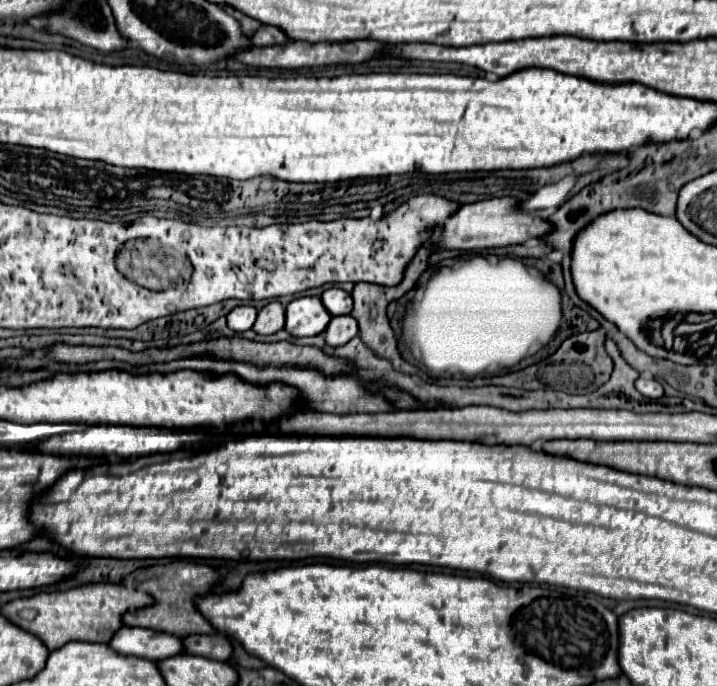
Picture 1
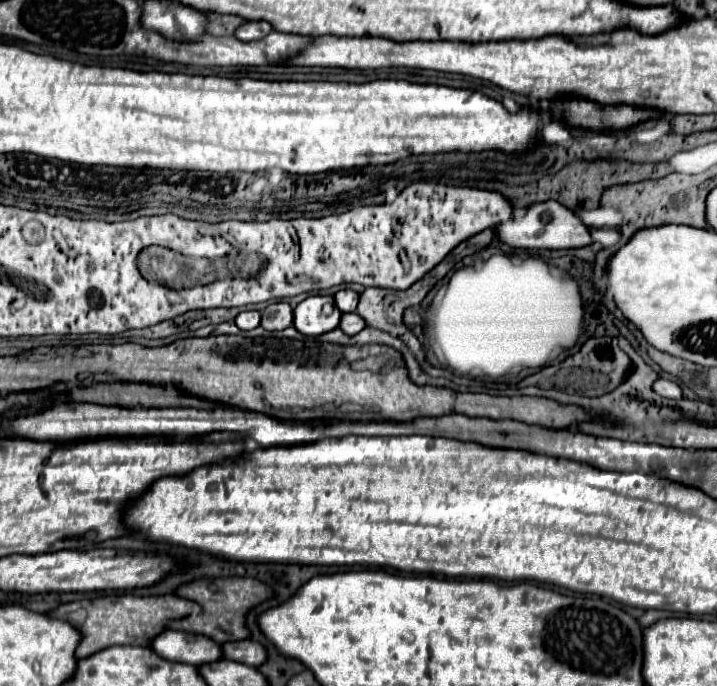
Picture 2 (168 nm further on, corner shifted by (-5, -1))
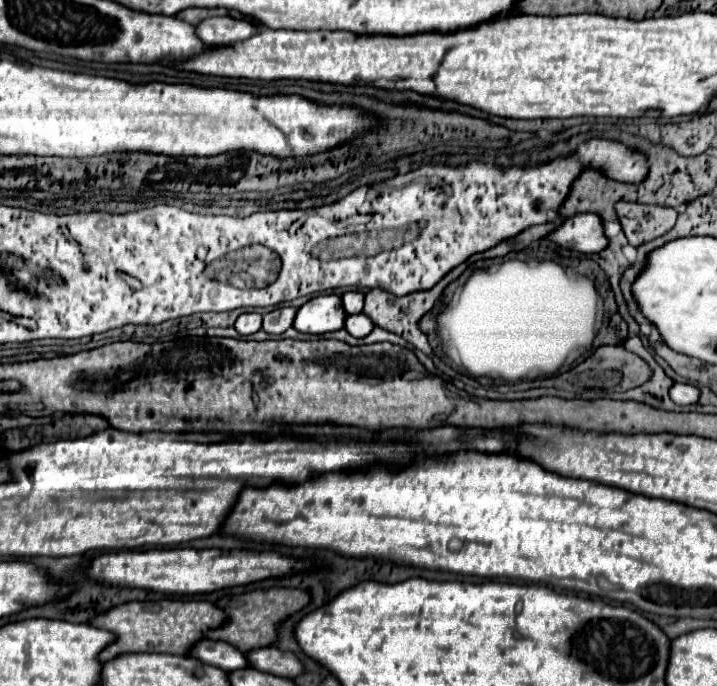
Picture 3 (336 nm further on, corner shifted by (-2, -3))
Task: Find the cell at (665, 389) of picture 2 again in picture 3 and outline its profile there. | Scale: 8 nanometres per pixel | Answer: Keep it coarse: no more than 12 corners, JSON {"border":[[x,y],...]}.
{"border":[[673,384],[669,396],[675,404],[695,404],[699,388]]}

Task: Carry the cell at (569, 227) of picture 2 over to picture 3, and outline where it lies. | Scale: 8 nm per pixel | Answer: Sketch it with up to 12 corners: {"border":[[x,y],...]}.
{"border":[[577,214],[549,236],[585,254],[609,246],[597,214]]}

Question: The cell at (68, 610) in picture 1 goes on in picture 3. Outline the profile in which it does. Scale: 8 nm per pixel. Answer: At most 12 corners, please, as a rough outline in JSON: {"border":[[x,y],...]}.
{"border":[[129,602],[93,620],[113,656],[183,654],[227,622],[211,602]]}

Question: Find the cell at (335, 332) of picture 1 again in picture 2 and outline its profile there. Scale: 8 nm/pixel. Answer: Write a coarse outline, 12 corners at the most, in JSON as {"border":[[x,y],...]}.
{"border":[[356,312],[342,314],[340,330],[348,336],[364,330],[364,322]]}

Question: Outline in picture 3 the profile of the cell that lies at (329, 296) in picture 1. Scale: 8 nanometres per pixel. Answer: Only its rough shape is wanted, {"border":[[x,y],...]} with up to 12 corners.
{"border":[[347,292],[343,296],[347,314],[361,314],[365,294]]}

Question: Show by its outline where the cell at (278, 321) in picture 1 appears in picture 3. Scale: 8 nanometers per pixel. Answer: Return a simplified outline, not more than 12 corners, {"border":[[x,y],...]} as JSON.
{"border":[[291,306],[263,316],[267,334],[283,334],[293,326],[297,310]]}

